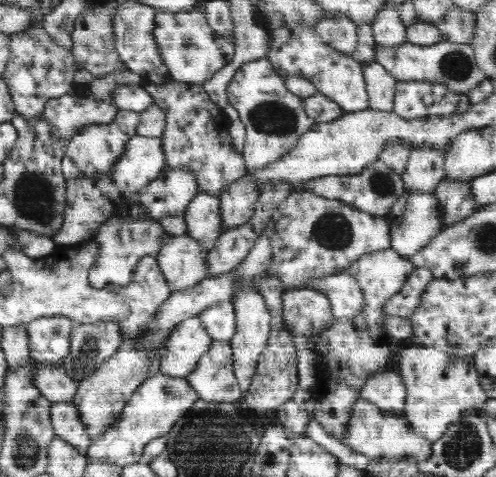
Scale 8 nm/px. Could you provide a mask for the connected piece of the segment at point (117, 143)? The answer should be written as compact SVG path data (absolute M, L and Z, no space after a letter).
M114 122L107 125L90 125L76 136L68 138L65 156L70 157L87 178L108 174L126 152L130 135Z

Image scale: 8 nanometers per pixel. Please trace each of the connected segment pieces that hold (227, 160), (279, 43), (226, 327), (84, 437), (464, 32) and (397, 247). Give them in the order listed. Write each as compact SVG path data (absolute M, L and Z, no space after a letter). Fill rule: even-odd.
M153 80L152 84L146 84L144 88L165 114L166 126L161 137L167 168L190 167L198 183L198 192L218 196L232 181L249 172L243 153L232 147L225 111L212 102L203 85Z
M294 26L269 30L269 50L266 58L274 72L282 79L288 75L300 75L316 84L317 92L332 99L346 113L366 110L369 108L369 98L363 63L353 59L351 54L334 50L326 46L317 37L312 26Z
M232 301L209 306L198 314L204 329L214 341L229 341L236 332L236 315Z
M56 402L51 406L51 423L56 438L71 444L80 454L86 455L91 438L80 420L73 402Z
M461 7L452 8L442 21L434 24L443 40L455 43L470 43L476 28L475 13Z
M405 191L384 218L390 223L391 250L406 258L420 253L436 234L445 229L442 223L442 211L435 194Z

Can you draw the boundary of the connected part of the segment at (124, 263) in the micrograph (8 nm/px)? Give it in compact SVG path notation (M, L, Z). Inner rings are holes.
M110 217L92 240L99 245L98 259L89 270L89 284L93 288L103 288L107 285L127 286L132 283L138 261L144 256L159 254L163 239L168 236L165 229L156 220L124 220Z

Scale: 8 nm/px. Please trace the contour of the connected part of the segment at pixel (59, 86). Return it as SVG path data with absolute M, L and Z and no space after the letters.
M42 25L32 26L28 30L10 35L9 59L3 72L2 78L8 85L9 93L15 104L15 112L24 118L37 118L43 114L44 107L48 99L58 98L68 91L75 90L73 86L74 78L74 58L70 54L70 49L62 48L56 41L43 29Z

